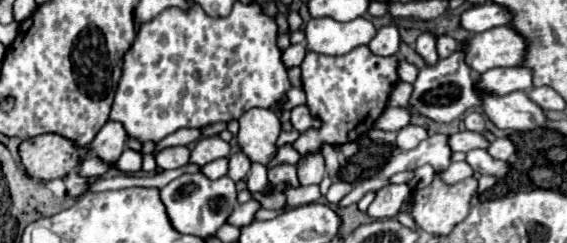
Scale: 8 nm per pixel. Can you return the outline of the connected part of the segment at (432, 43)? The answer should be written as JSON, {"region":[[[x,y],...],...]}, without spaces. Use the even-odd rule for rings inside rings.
{"region":[[[423,32],[417,42],[415,42],[415,50],[423,56],[423,60],[431,66],[437,64],[437,34],[433,32]]]}

